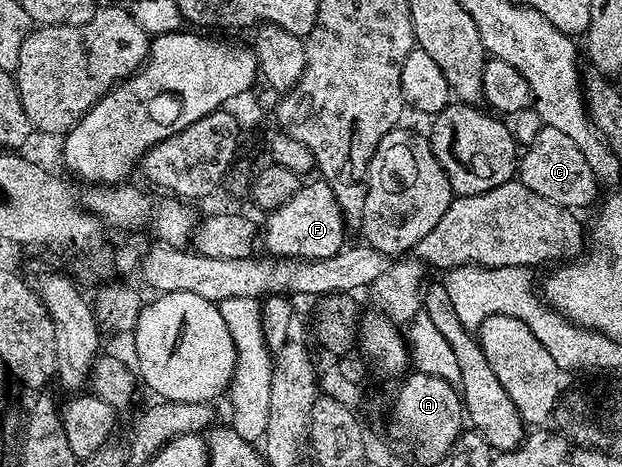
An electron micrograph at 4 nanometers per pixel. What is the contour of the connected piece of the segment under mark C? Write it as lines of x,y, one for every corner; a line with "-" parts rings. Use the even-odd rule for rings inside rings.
545,126
539,129
534,136
534,141
521,153
517,179
536,194
540,194
540,197
558,203
562,207
573,210
588,207
593,202
594,195
600,191
598,179
592,174
592,166
588,166
584,154
580,154
576,142
572,142
568,134

